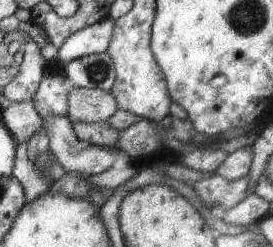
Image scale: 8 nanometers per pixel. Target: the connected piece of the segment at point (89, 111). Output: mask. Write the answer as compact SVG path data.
M70 86L67 99L67 117L75 121L99 122L111 118L119 109L116 96L103 89Z

